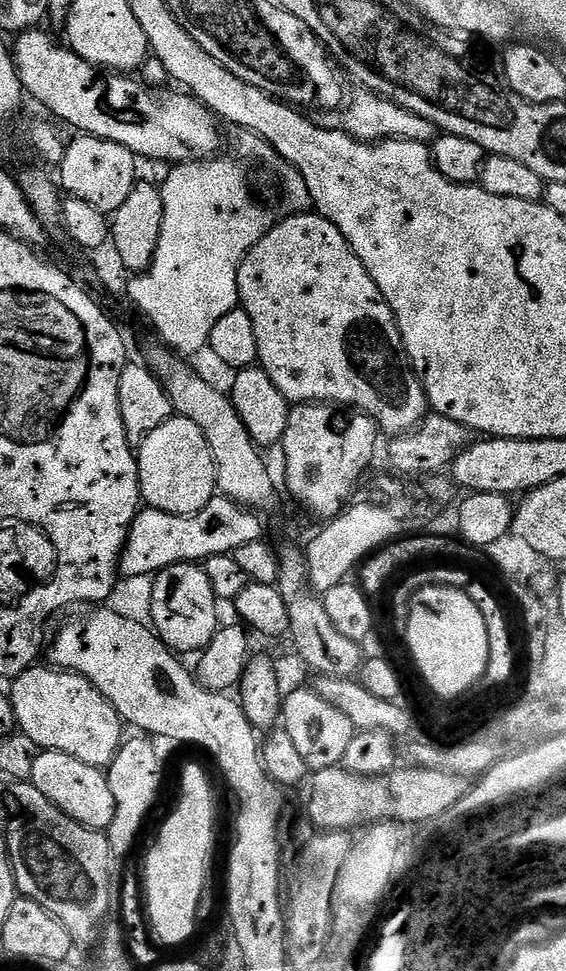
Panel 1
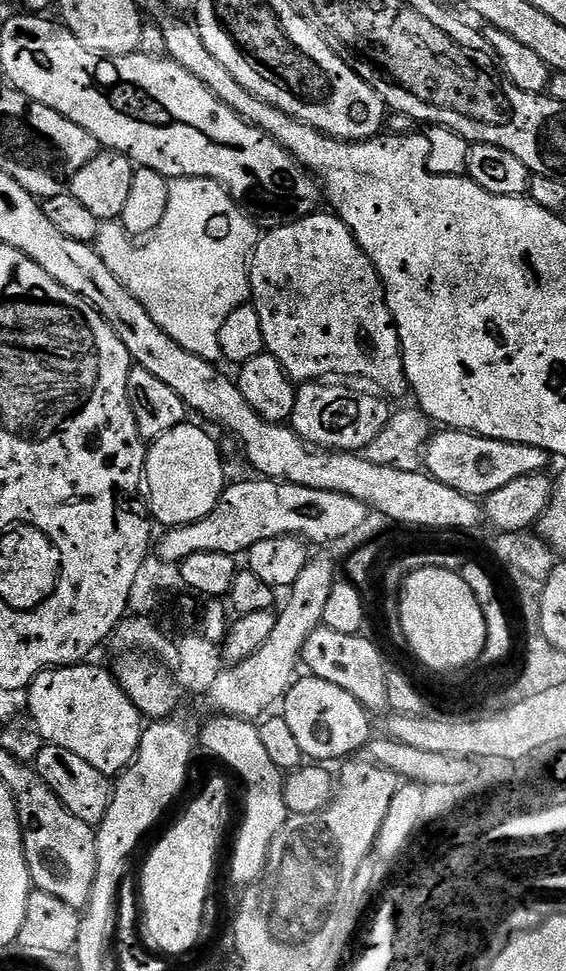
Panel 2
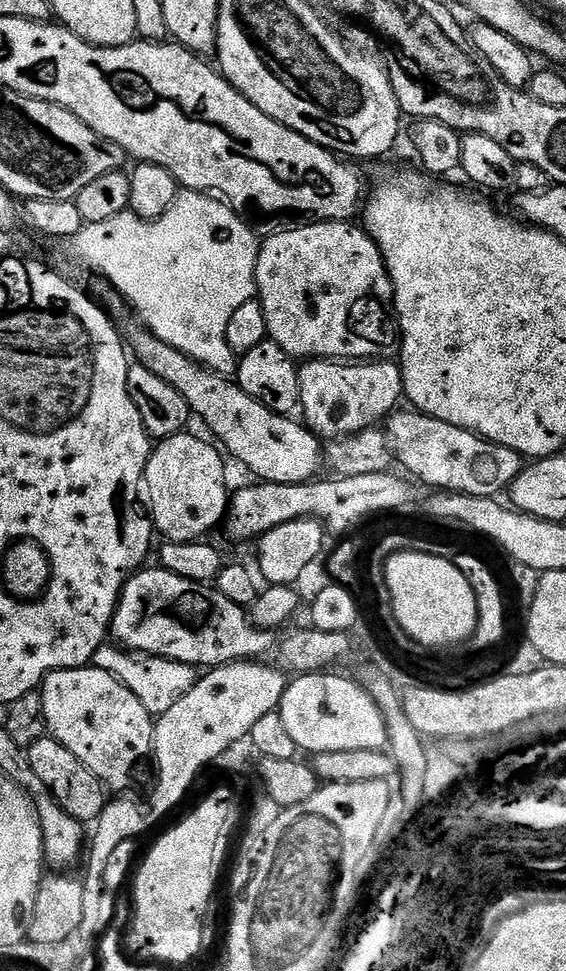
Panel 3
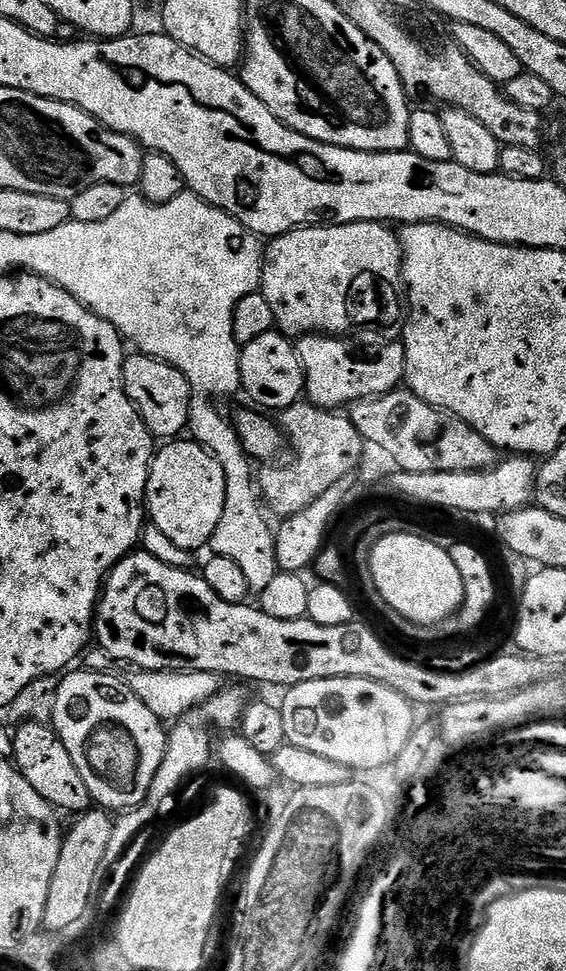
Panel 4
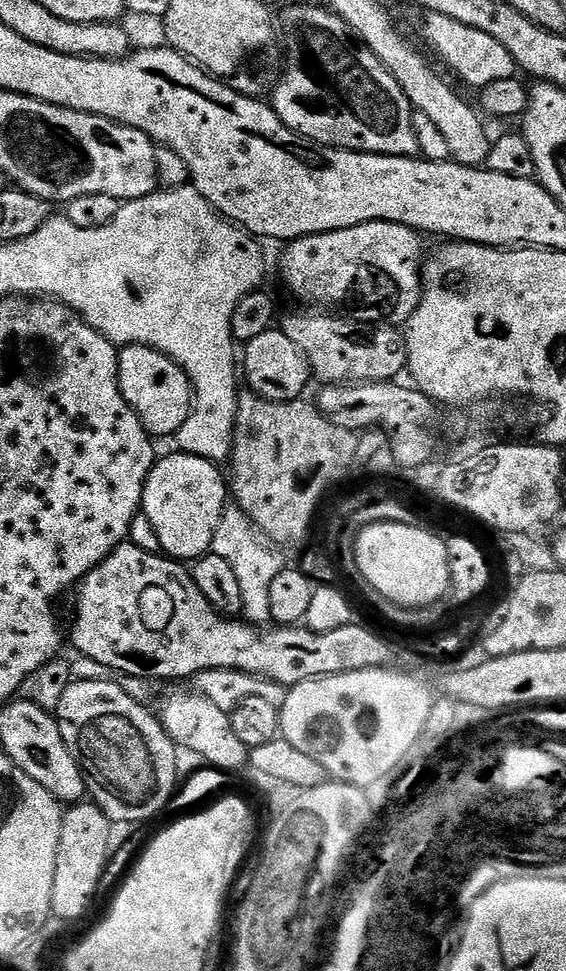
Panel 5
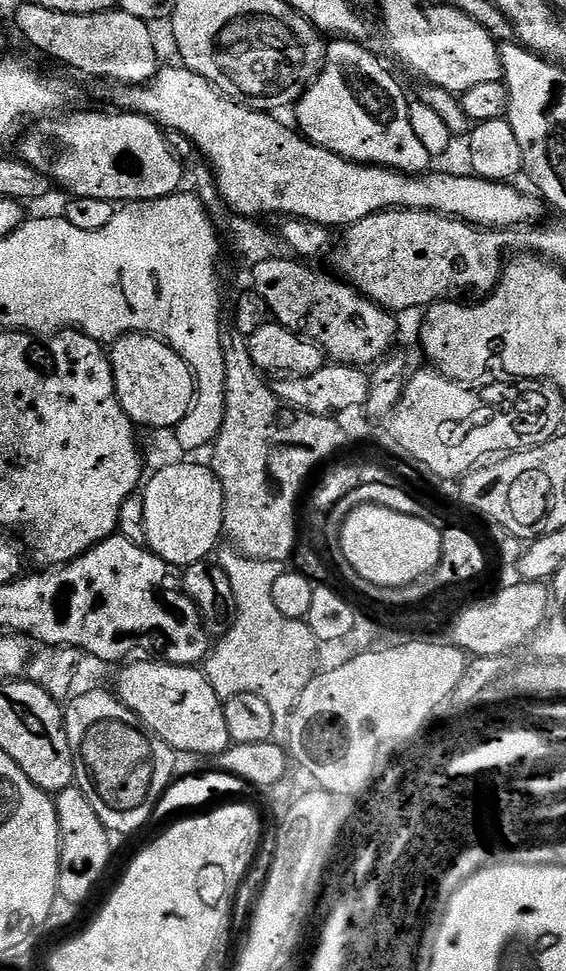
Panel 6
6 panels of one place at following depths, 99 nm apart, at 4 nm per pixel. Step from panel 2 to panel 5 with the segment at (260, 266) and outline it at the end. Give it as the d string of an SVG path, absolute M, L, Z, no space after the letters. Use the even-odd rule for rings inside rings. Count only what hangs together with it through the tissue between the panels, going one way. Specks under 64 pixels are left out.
M375 220L374 222L365 222L358 226L350 226L342 230L334 230L333 232L323 232L322 234L314 234L313 236L303 236L297 240L291 241L287 245L288 248L284 252L284 261L280 264L280 272L284 275L284 284L297 296L300 300L305 300L305 305L308 306L323 306L328 310L340 310L343 304L348 304L351 300L357 300L360 303L359 319L364 322L379 322L384 326L404 326L407 325L408 320L414 314L414 310L420 301L420 294L422 291L422 261L425 259L426 252L420 249L420 240L422 240L421 233L414 228L407 228L401 224L394 222L386 222L385 220Z

